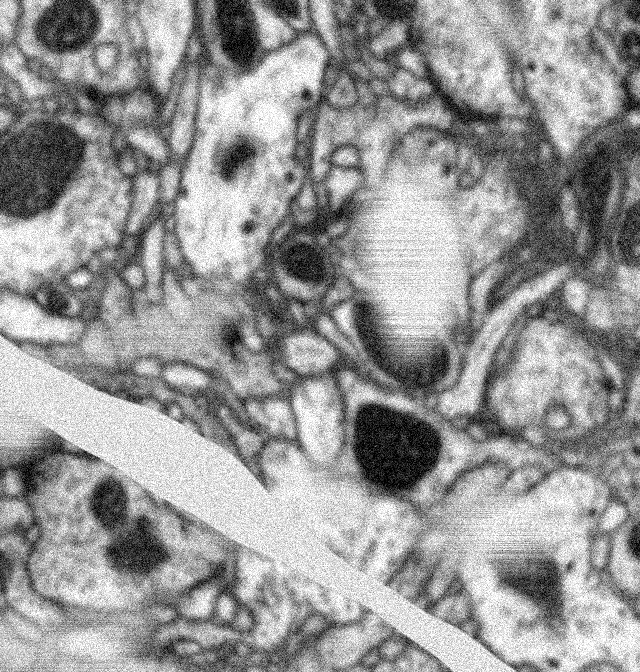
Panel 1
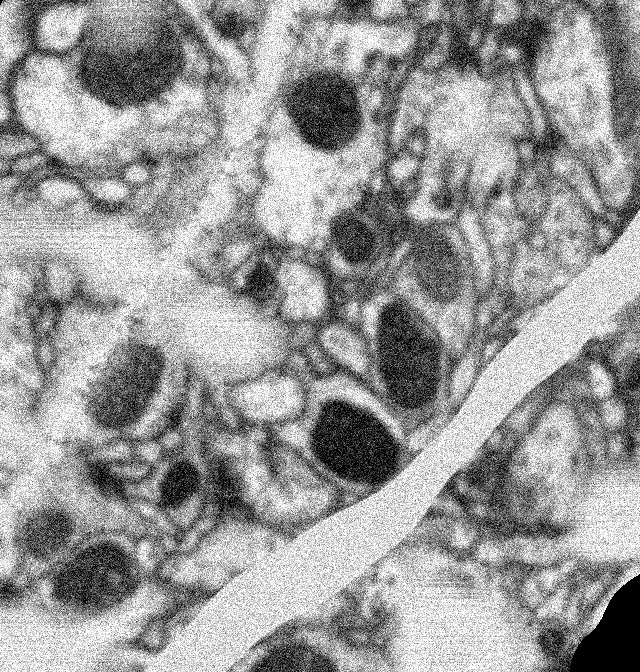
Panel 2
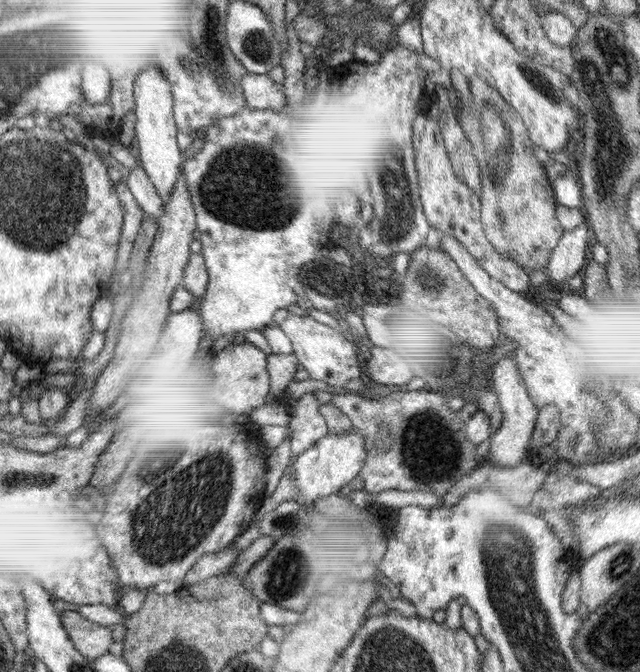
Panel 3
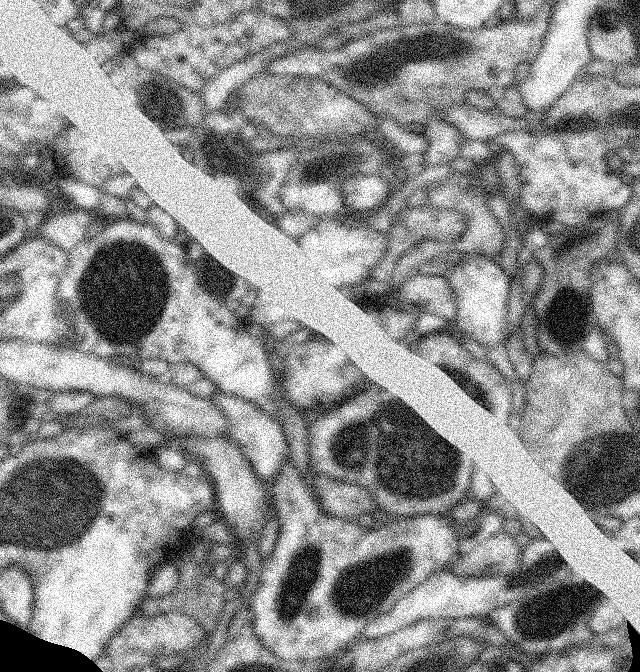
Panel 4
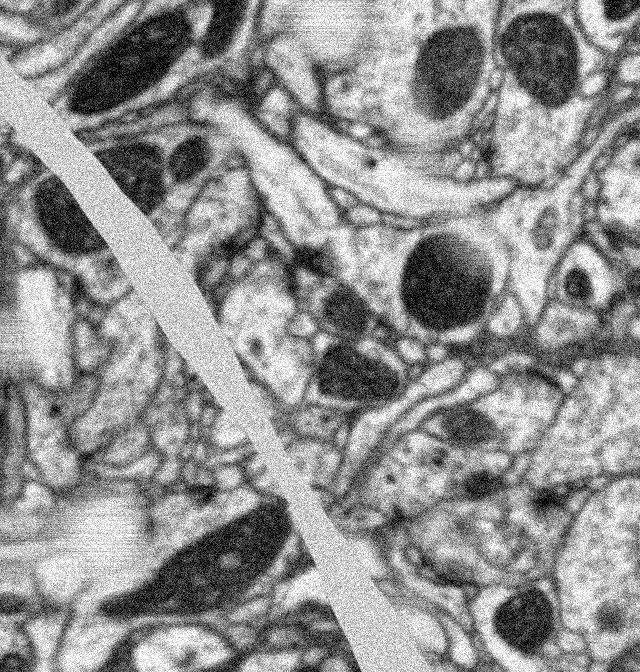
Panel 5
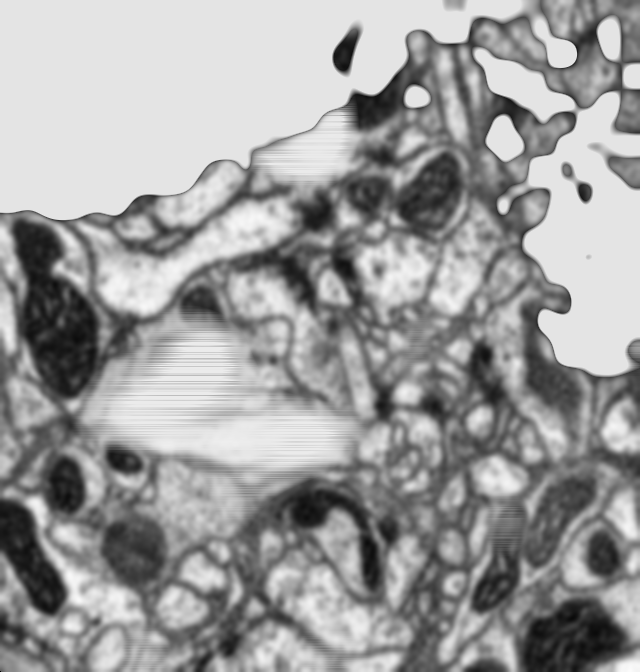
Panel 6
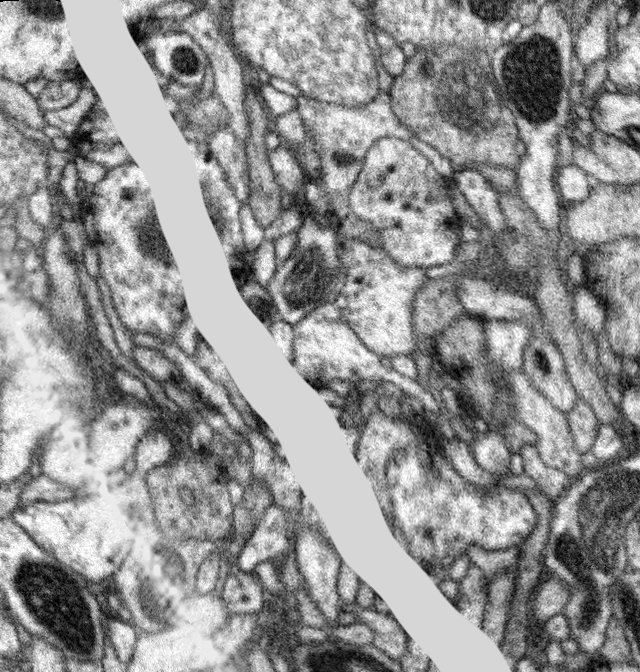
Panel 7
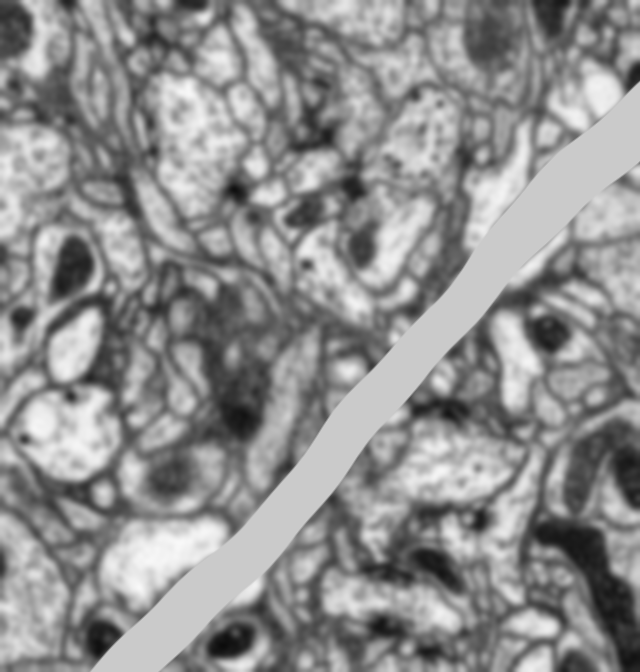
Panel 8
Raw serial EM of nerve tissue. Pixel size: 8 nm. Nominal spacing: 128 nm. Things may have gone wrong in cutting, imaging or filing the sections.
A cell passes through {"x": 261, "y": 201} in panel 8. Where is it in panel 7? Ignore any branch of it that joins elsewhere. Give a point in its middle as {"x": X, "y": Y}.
{"x": 266, "y": 259}

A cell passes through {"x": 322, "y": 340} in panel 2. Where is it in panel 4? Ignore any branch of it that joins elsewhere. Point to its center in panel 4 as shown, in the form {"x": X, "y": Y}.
{"x": 367, "y": 192}

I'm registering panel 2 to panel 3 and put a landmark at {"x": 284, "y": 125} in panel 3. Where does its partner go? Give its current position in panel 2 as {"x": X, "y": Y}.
{"x": 387, "y": 56}

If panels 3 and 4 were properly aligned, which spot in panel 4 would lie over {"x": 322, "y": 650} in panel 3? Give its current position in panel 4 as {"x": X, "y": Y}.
{"x": 637, "y": 305}

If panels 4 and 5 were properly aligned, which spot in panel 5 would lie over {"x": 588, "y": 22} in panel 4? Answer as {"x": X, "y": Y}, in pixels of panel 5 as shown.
{"x": 25, "y": 661}

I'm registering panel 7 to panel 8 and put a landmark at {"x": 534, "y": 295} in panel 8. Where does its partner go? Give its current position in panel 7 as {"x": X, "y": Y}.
{"x": 523, "y": 325}

